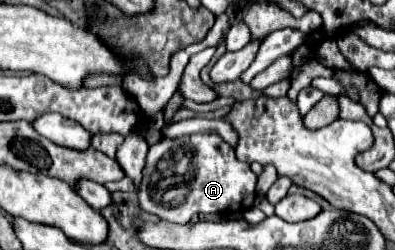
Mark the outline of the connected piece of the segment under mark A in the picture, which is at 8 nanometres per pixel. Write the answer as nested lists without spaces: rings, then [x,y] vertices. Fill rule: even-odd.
[[[187,135],[179,139],[161,139],[149,149],[139,205],[143,211],[171,223],[189,223],[199,213],[241,211],[253,205],[257,175],[247,163],[235,159],[233,147],[219,135]]]

